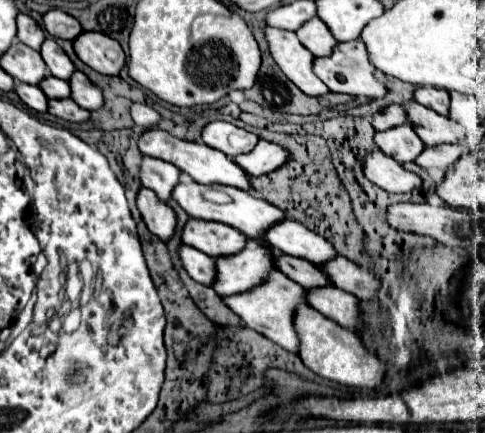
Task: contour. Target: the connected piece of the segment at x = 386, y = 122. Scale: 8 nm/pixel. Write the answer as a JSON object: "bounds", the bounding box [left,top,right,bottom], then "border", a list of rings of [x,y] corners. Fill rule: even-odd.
{"bounds":[372,104,408,130],"border":[[[392,104],[392,106],[382,108],[382,110],[374,116],[374,120],[372,120],[372,124],[374,124],[376,130],[390,130],[390,128],[402,126],[402,124],[406,124],[406,122],[408,122],[406,110],[404,110],[402,106],[398,106],[398,104]]]}

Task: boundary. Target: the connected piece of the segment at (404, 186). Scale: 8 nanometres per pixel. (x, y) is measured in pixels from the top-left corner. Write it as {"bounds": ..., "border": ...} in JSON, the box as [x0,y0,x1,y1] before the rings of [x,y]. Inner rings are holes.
{"bounds":[364,152,422,194],"border":[[[378,152],[364,160],[364,174],[370,182],[392,194],[408,194],[422,186],[422,178],[418,174],[404,170],[402,164]]]}

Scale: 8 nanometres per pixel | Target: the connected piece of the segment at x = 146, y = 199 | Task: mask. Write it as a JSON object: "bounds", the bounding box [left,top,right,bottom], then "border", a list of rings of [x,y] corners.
{"bounds":[138,188,178,242],"border":[[[140,188],[138,210],[152,234],[156,234],[164,242],[168,242],[172,238],[172,234],[176,230],[176,222],[178,222],[176,212],[162,200],[158,200],[158,196],[152,190]]]}

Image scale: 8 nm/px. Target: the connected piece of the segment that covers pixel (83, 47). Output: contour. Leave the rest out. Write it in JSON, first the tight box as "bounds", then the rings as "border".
{"bounds":[74,32,126,76],"border":[[[82,32],[74,40],[74,50],[82,62],[100,74],[118,76],[126,64],[126,54],[120,42],[100,32]]]}

